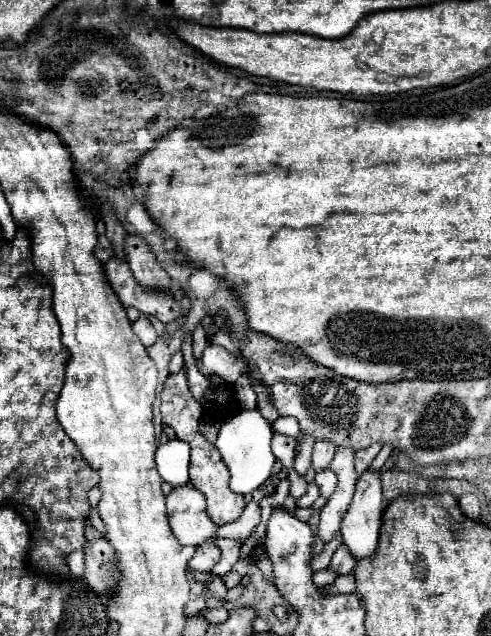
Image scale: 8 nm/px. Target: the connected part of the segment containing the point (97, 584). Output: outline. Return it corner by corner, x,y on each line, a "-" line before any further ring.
106,539
98,541
86,541
84,545
86,551
86,571
84,571
84,581
88,583
90,589
96,593
112,593
114,587
120,581
120,571
116,567
116,551

